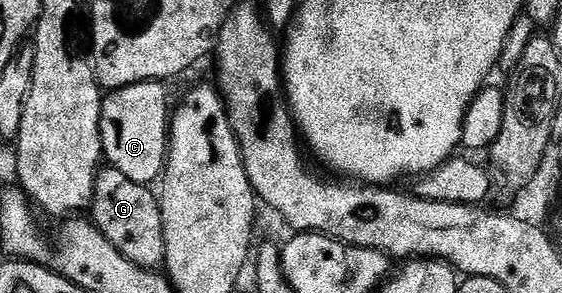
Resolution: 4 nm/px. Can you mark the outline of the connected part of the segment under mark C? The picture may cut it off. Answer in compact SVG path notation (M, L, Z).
M161 80L136 82L106 93L101 104L101 152L104 161L112 169L123 172L123 176L135 180L135 184L149 186L156 183L165 172L165 159L169 148L169 123L171 121L171 102L169 106L169 94L165 91L165 86L166 83Z

